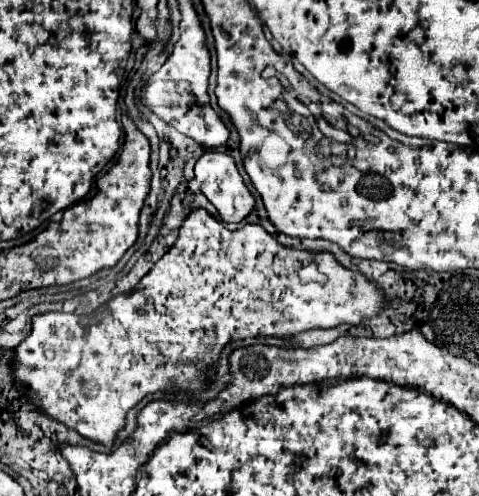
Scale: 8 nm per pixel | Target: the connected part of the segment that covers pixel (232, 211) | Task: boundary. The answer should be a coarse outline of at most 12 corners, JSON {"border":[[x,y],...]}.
{"border":[[204,152],[196,180],[224,222],[240,222],[254,198],[230,154]]}

